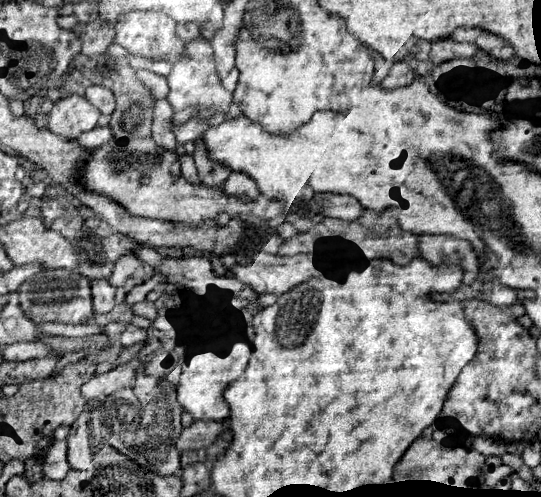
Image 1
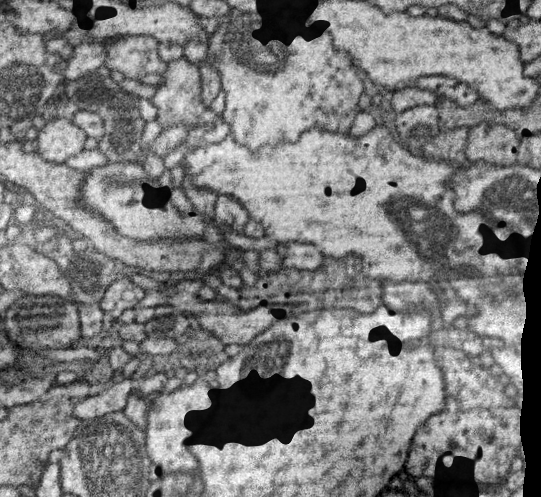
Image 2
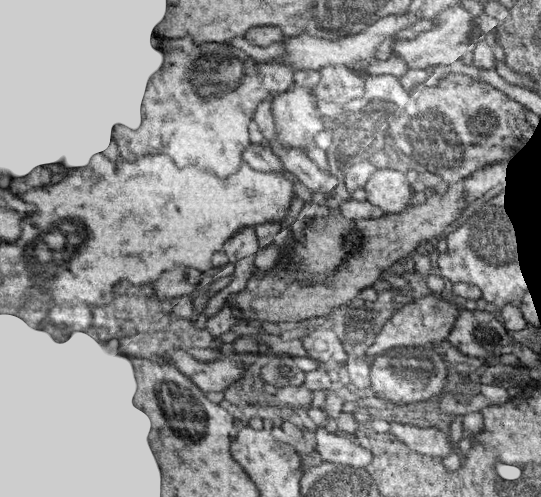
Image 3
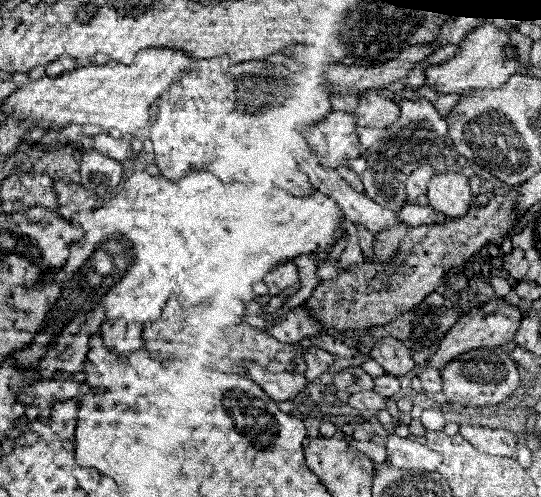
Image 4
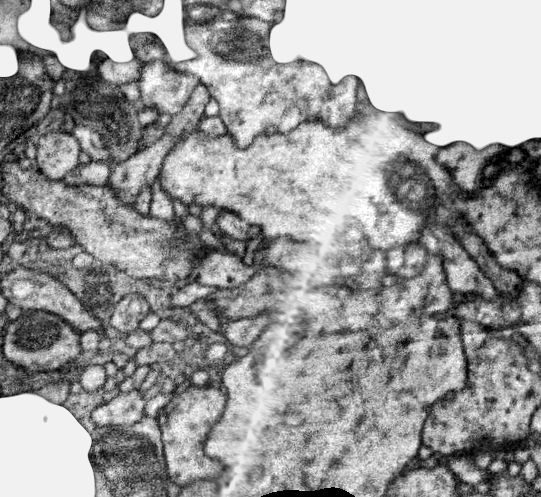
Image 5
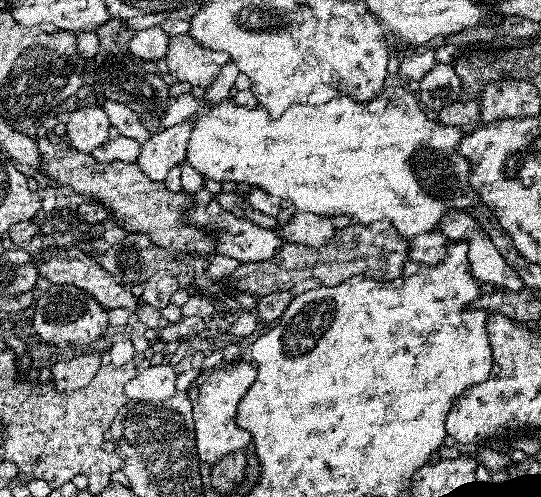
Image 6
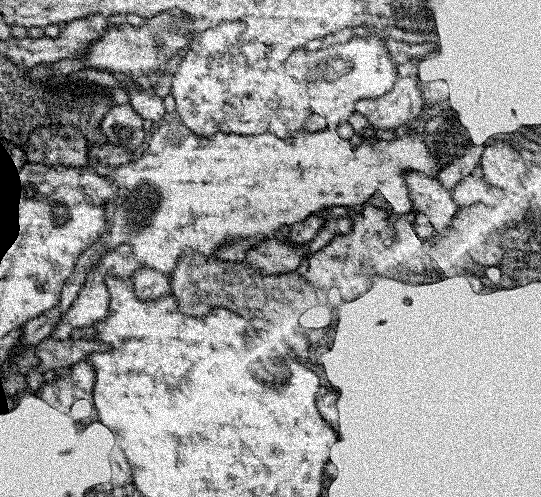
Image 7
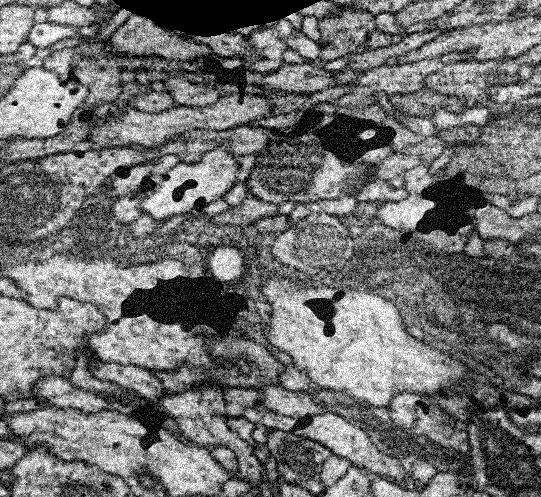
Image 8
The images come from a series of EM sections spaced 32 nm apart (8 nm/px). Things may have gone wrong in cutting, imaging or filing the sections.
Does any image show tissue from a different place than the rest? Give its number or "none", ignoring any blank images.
8

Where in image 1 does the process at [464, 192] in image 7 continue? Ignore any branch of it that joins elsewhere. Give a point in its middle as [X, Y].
[94, 139]

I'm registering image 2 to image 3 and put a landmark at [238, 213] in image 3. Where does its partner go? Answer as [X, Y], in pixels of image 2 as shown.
[235, 184]

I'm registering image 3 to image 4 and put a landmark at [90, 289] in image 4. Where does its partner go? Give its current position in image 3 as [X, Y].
[42, 266]

